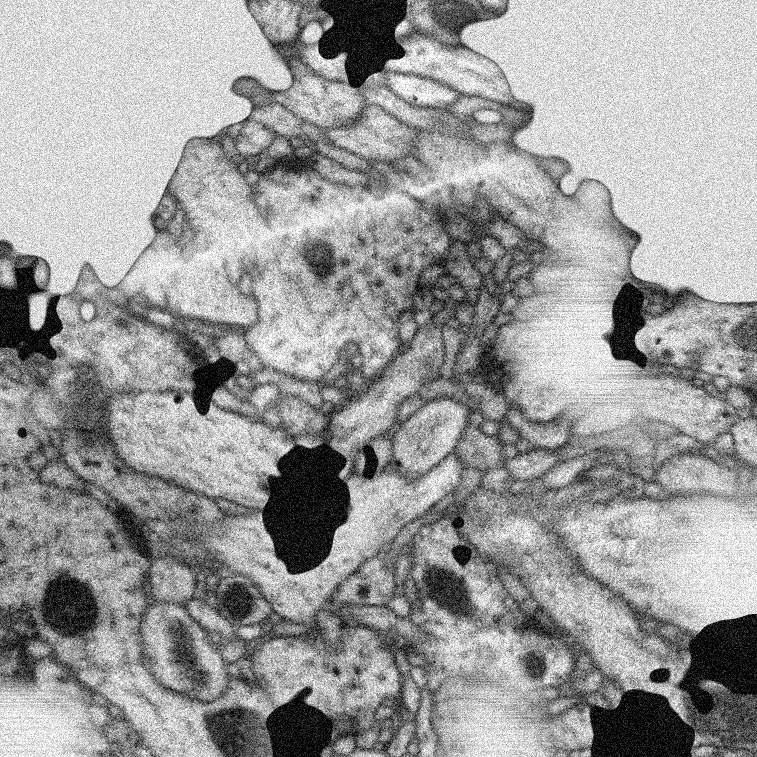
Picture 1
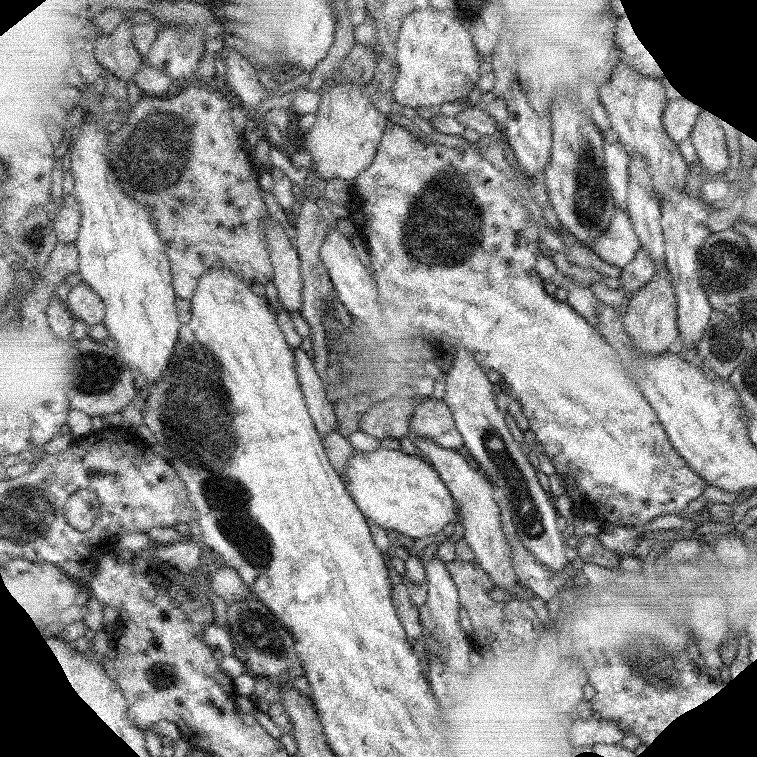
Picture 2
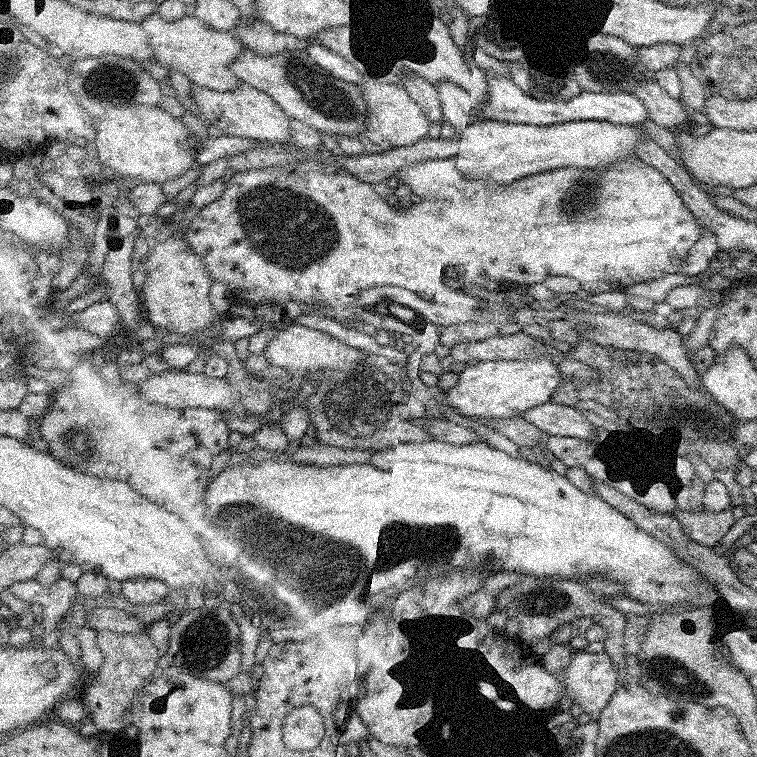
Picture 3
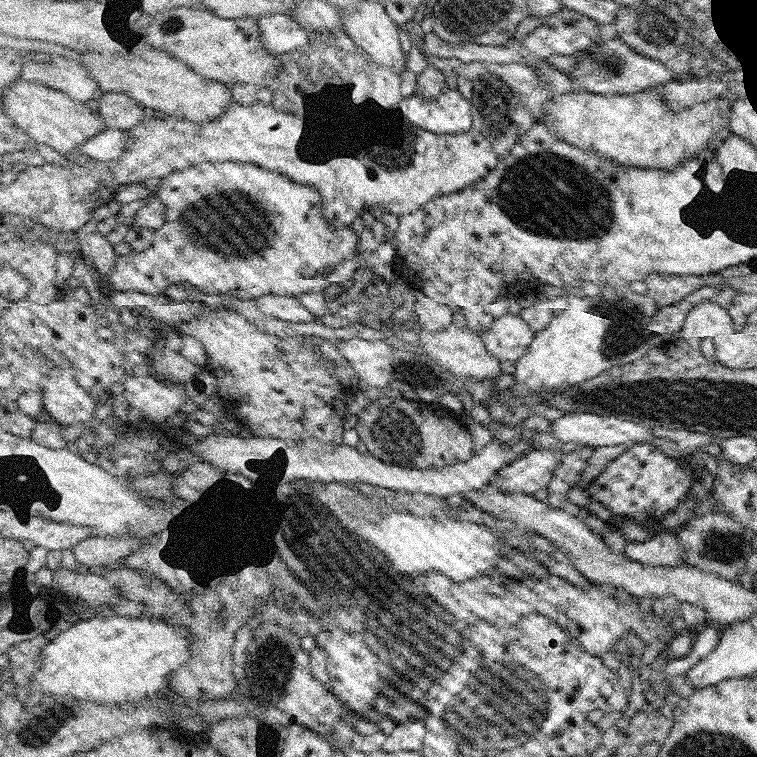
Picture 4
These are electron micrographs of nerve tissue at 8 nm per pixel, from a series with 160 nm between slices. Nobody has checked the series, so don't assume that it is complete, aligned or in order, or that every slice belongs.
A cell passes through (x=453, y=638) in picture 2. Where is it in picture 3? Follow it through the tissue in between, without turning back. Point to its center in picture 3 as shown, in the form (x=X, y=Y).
(x=556, y=420)

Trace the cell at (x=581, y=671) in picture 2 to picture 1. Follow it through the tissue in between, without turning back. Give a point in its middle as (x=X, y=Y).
(x=754, y=440)

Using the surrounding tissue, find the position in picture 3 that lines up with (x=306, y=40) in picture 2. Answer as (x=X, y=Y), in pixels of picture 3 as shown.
(x=66, y=252)

